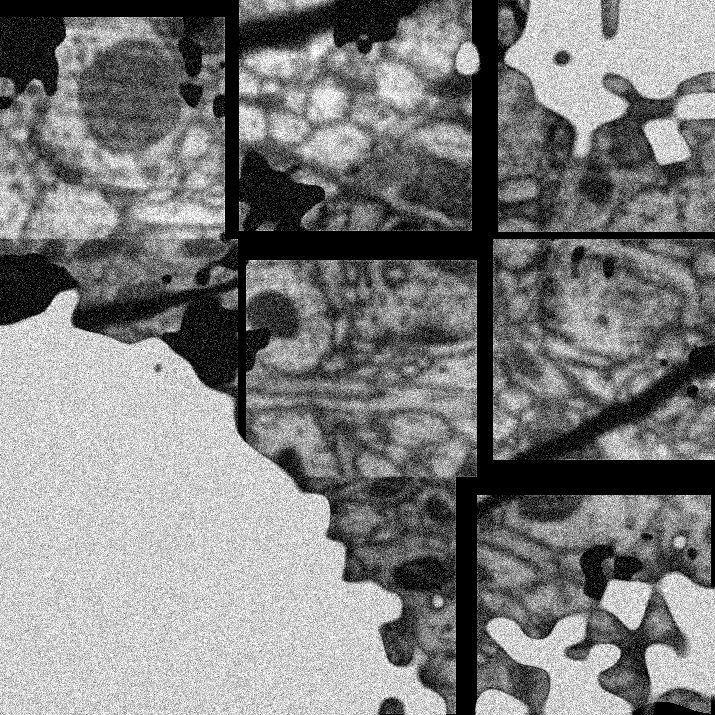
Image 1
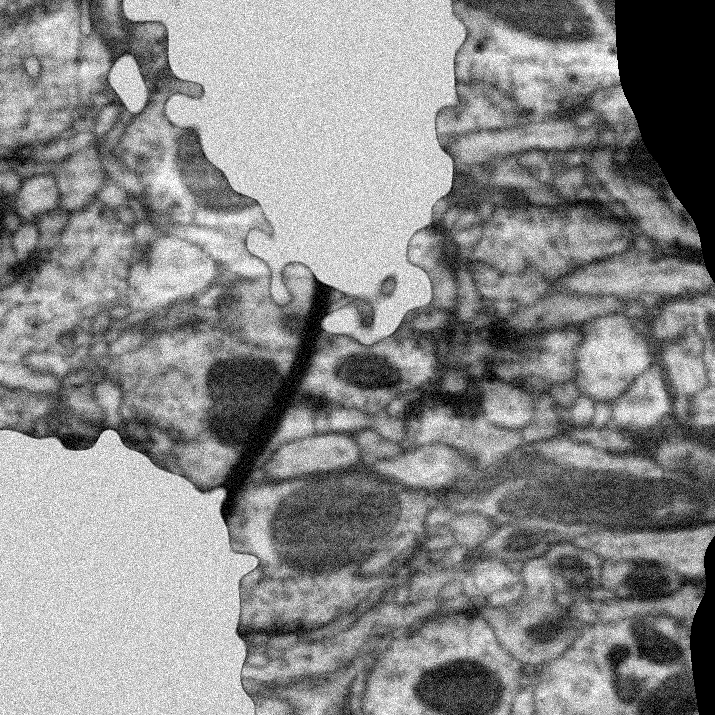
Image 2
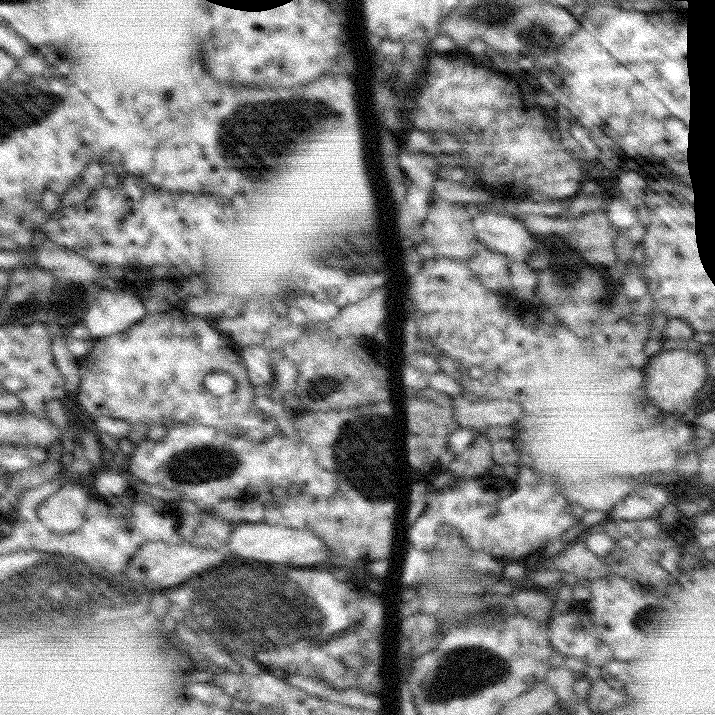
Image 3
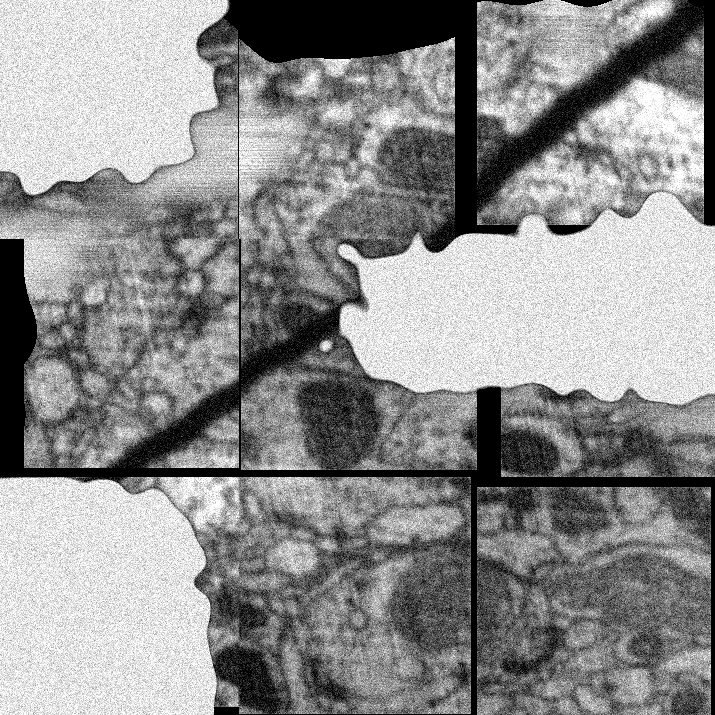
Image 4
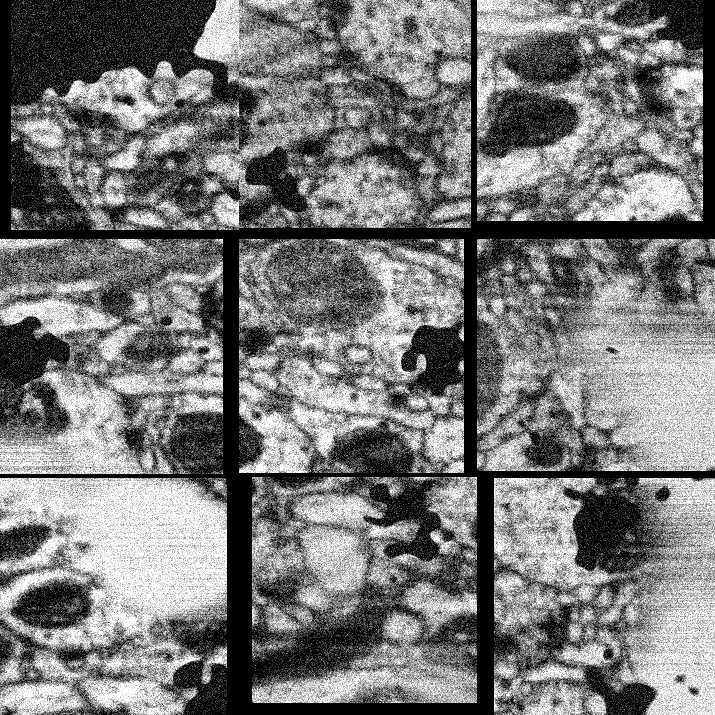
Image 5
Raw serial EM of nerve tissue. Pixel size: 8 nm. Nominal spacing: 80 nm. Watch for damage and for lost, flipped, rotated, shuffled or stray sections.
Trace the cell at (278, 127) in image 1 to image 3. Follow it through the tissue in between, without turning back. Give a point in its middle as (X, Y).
(213, 535)

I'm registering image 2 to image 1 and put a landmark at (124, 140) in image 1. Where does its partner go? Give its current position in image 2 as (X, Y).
(226, 197)

